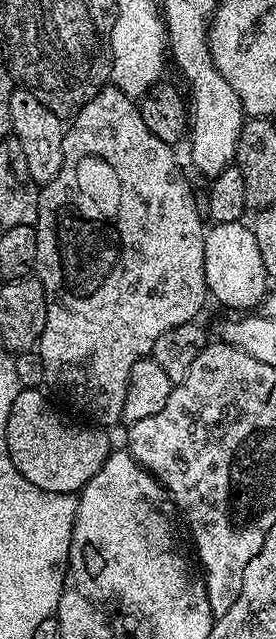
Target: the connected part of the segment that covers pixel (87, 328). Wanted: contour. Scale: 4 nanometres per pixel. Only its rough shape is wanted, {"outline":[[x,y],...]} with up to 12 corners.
{"outline":[[101,88],[38,194],[45,383],[118,424],[208,301],[200,204]]}

